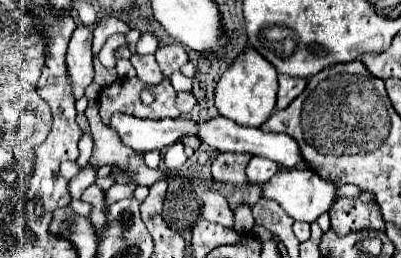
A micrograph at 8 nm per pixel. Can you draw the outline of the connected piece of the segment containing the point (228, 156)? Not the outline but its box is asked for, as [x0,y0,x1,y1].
[211,152,251,184]

